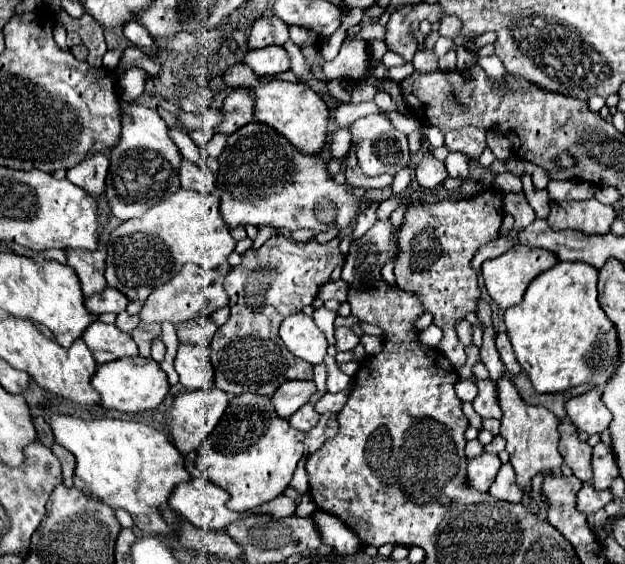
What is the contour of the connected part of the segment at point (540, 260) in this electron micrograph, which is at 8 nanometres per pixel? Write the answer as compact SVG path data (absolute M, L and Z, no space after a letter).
M515 244L513 248L509 248L499 258L487 260L481 266L481 276L483 276L483 282L485 282L485 288L487 288L489 296L497 302L499 308L507 310L513 304L519 304L523 300L523 294L525 294L525 290L527 290L527 286L531 284L533 278L537 278L541 272L553 268L555 264L557 264L557 258L553 254L549 254L545 250L539 250L539 248L527 248L527 246Z

